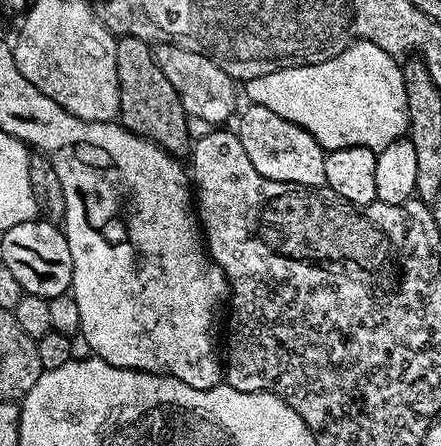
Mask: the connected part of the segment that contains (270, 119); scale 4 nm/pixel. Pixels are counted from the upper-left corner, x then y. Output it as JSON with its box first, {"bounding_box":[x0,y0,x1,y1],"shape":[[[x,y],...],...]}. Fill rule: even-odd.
{"bounding_box":[237,105,327,186],"shape":[[[248,105],[243,115],[240,113],[237,133],[249,160],[253,160],[253,168],[261,172],[269,180],[296,182],[302,186],[325,186],[325,160],[327,154],[317,140],[305,127],[296,122],[277,116],[277,112],[269,112],[269,108]]]}

